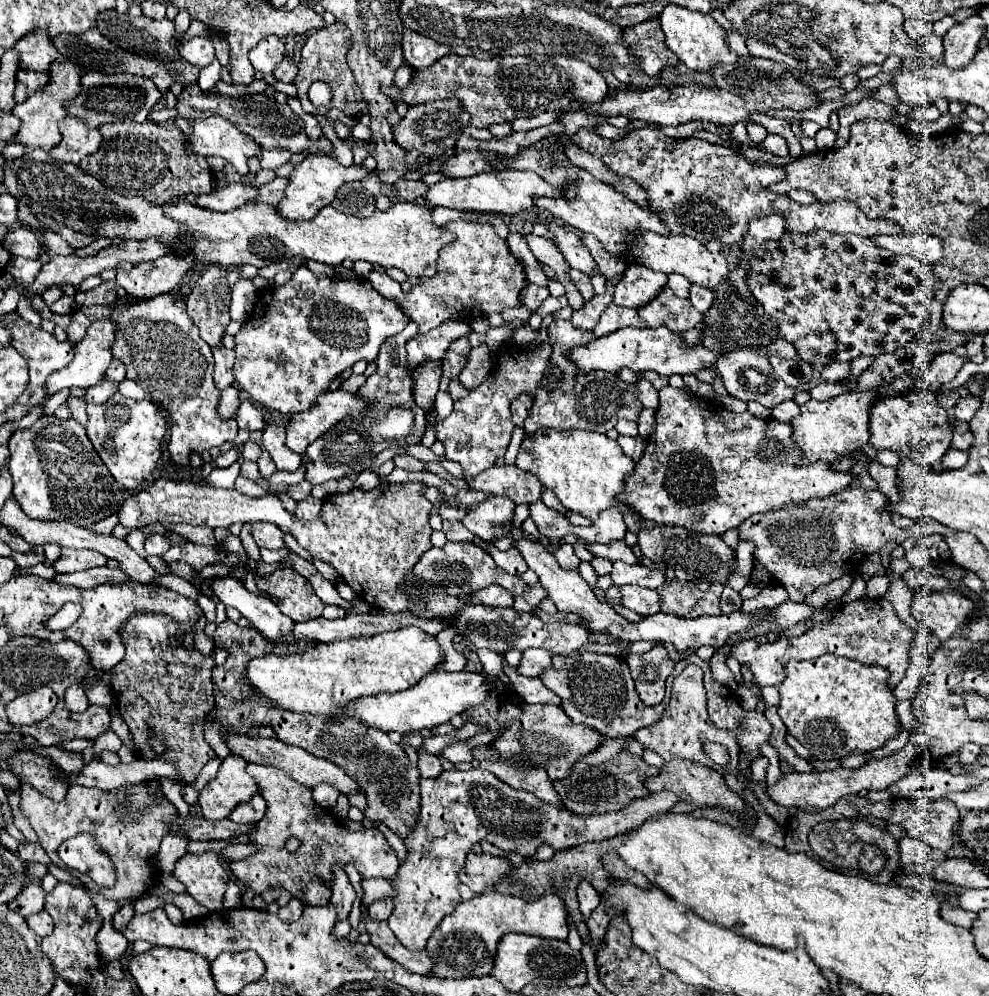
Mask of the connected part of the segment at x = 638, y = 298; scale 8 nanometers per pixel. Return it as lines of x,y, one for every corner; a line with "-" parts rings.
629,264
625,278
615,286
613,302
627,308
643,308
657,296
657,292
665,288
665,284
667,276
663,272
655,272
639,264

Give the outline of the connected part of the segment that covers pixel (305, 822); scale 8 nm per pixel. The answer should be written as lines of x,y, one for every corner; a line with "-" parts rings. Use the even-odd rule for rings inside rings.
247,764
247,770
261,786
261,796
267,800
265,818
247,834
249,844
257,846
257,852
245,860
225,860
229,872
255,894
263,894
269,888
283,888
291,892
303,906
325,906
331,896
333,868
337,864
345,866
353,862
361,878
385,878
393,880
399,868
393,848
387,844
385,836
375,828
365,828
363,832
351,832
339,818
335,818
327,808
321,808
313,796
311,788
297,784
289,774
271,764
-
297,836
301,848
291,854
283,850
281,838

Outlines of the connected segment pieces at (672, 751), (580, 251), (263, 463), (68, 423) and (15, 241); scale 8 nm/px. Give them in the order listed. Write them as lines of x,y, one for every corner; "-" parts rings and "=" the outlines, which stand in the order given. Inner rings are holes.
689,664
675,680
673,680
673,694
671,694
671,702
665,708
661,720
653,726
641,728
633,734
633,738
637,742
641,742
645,748
651,748
653,752
661,754
663,760
673,760
675,756
679,758
687,758
691,762
699,762
703,766
713,768
715,772
719,772
721,776
725,774
737,774
737,764
739,764
739,744
737,738
731,730
725,728
717,728
709,714
707,714
707,698
705,698
705,688
703,688
703,674
697,666
-
703,742
717,742
727,746
729,750
729,766
717,766
713,760
709,760
709,756
703,752
=
553,220
551,224
545,222
545,226
557,236
557,246
561,248
561,252
567,258
567,262
571,264
571,268
575,268
587,276
593,276
599,270
591,252
587,250
587,246
581,242
581,238
575,232
571,232
567,226
559,224
557,220
=
259,442
259,446
261,446
261,456
259,456
259,460
257,460
257,464
259,464
259,470
261,470
261,476
269,480
269,478
273,476
273,472
275,472
277,468
275,468
275,464
273,464
273,460
271,460
271,456
267,454
267,450
265,450
265,446
263,446
263,442
=
39,418
31,428
13,432
9,452
13,496
29,518
67,520
91,528
95,522
115,514
125,498
123,486
97,458
85,428
75,420
=
23,226
9,230
3,238
3,246
13,256
23,256
23,258
33,258
33,260
39,256
39,252
43,248
37,234
29,228
23,228

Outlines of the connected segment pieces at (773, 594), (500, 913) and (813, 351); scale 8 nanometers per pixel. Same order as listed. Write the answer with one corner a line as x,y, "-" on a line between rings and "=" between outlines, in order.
767,586
761,590
759,596
751,598
751,600
743,600
741,612
745,610
747,614
751,614
751,612
757,612
759,608
777,608
787,600
789,600
789,594
783,586
=
481,894
467,902
461,902
451,914
441,920
427,942
427,952
435,962
431,976
473,978
489,974
489,970
493,968
497,942
507,932
521,932
565,942
569,934
569,924
563,900
555,894
541,896
537,902
523,902
515,896
501,898
501,894
=
817,230
813,234
789,234
789,232
785,232
779,242
767,242
765,246
753,250
751,274
749,274
749,290
763,304
765,312
771,316
773,324
779,328
779,334
787,342
791,342
797,348
799,356
803,360
807,360
815,370
821,370
829,362
851,362
857,356
879,356
883,352
895,352
897,348
911,342
917,336
917,332
923,328
923,324
929,320
929,302
935,296
935,284
937,284
937,280
933,276
931,266
925,266
919,260
909,258
909,256
899,256
899,254
893,254
889,250
879,250
877,246
873,246
873,240
869,240
869,238
853,236
853,234
833,234
827,230

